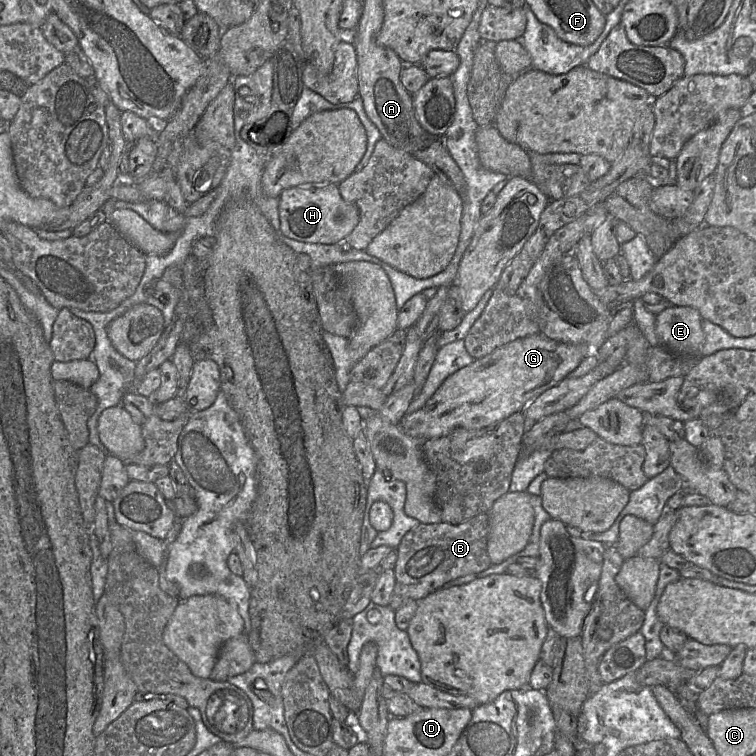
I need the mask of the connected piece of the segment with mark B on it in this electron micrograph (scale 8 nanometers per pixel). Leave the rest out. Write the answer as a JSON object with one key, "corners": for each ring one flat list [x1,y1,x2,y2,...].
{"corners":[[488,513,461,524,420,523,407,532,396,549,395,587,389,606,396,611,406,600,420,600,457,578,485,571,492,564,487,554]]}

